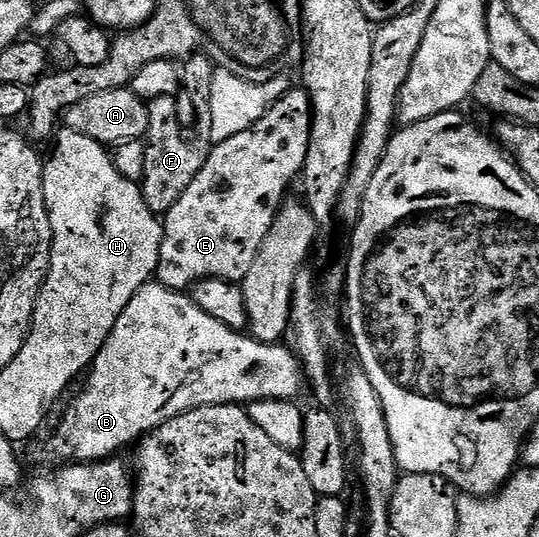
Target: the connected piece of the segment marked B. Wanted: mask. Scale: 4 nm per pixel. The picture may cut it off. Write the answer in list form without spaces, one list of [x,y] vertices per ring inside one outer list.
[[[157,281],[146,283],[136,293],[136,297],[132,297],[132,301],[128,301],[128,309],[124,309],[124,313],[120,313],[120,317],[116,321],[116,325],[112,329],[108,341],[102,346],[98,356],[94,358],[93,364],[88,371],[89,375],[90,380],[87,381],[86,388],[75,397],[74,404],[67,409],[66,416],[59,421],[58,428],[54,431],[54,436],[46,443],[47,453],[54,459],[62,459],[58,461],[73,461],[75,463],[97,463],[99,461],[105,461],[117,456],[119,454],[118,450],[121,447],[126,447],[129,443],[131,445],[137,444],[142,436],[150,434],[150,432],[156,430],[162,423],[166,423],[169,419],[177,415],[183,415],[186,411],[191,411],[197,407],[228,405],[229,403],[249,405],[261,399],[289,399],[294,401],[299,398],[297,395],[298,390],[302,387],[302,383],[304,387],[302,368],[298,366],[298,358],[289,347],[279,345],[278,343],[261,343],[249,334],[239,333],[235,328],[216,321],[216,317],[208,317],[208,313],[204,313],[204,309],[200,309],[200,305],[196,305],[189,294],[168,289],[164,285],[160,285]]]

